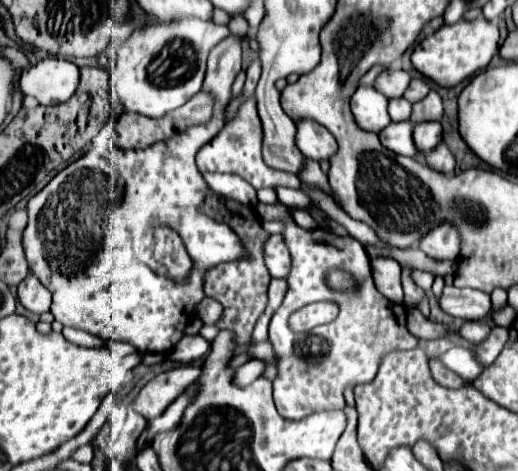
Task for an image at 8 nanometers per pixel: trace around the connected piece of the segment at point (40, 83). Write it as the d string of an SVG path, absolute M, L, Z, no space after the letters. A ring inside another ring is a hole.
M49 57L23 71L19 87L25 95L33 95L41 105L57 105L69 101L79 85L79 67L71 61Z

